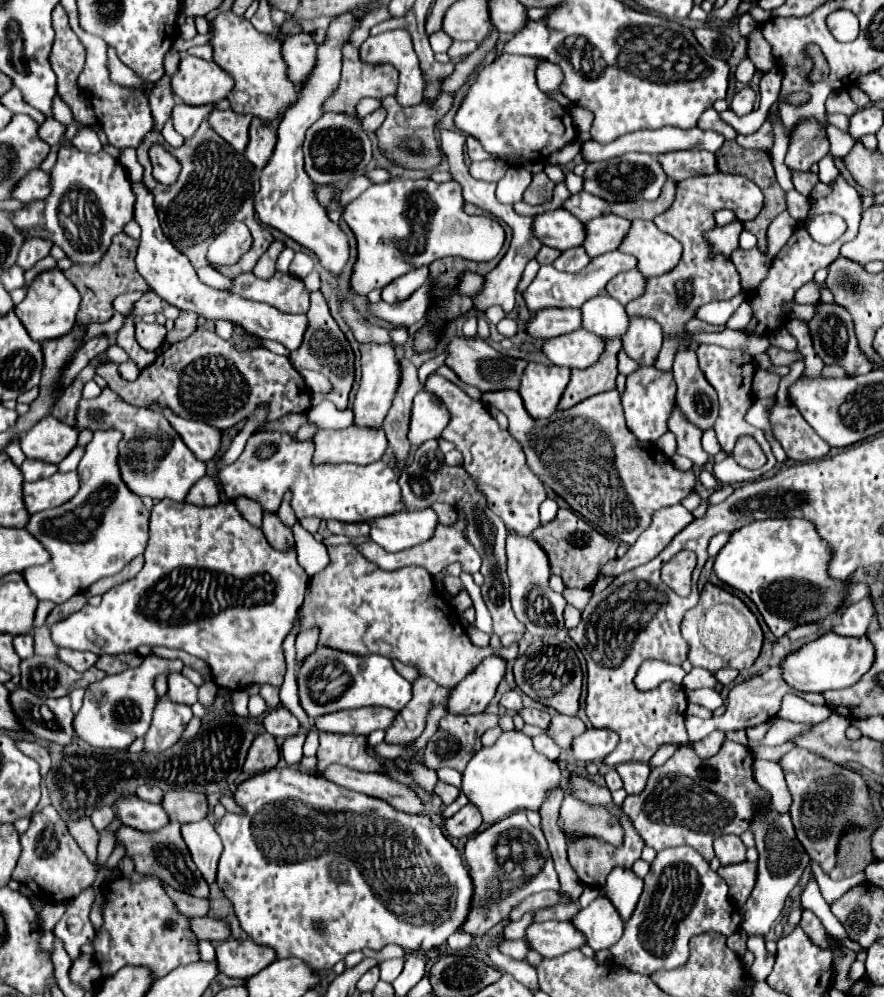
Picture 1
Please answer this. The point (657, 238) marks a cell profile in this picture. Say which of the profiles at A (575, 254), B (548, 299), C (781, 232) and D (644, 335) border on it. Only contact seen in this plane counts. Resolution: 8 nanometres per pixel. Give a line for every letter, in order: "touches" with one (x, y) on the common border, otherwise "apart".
A: apart
B: touches (631, 255)
C: apart
D: apart

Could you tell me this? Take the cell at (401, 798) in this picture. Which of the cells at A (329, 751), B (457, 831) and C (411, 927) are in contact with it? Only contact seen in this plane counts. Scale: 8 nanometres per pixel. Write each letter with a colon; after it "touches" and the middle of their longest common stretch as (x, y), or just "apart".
A: touches (350, 768)
B: apart
C: touches (369, 795)

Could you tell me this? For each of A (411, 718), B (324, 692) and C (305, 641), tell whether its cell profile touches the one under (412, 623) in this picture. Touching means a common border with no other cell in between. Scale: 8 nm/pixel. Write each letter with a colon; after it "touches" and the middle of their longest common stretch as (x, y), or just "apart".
A: touches (435, 681)
B: touches (354, 654)
C: touches (313, 627)

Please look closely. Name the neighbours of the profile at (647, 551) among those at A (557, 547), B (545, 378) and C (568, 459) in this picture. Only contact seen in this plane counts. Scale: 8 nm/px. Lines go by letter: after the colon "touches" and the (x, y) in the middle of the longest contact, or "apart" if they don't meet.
A: touches (606, 564)
B: apart
C: touches (651, 518)

